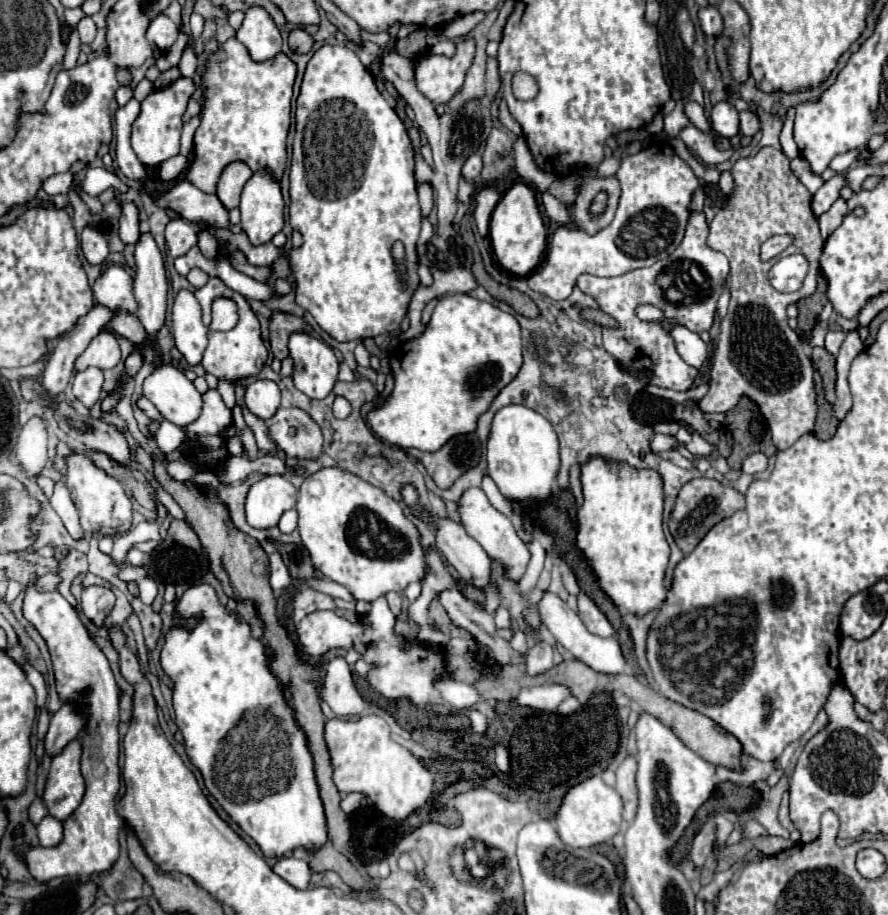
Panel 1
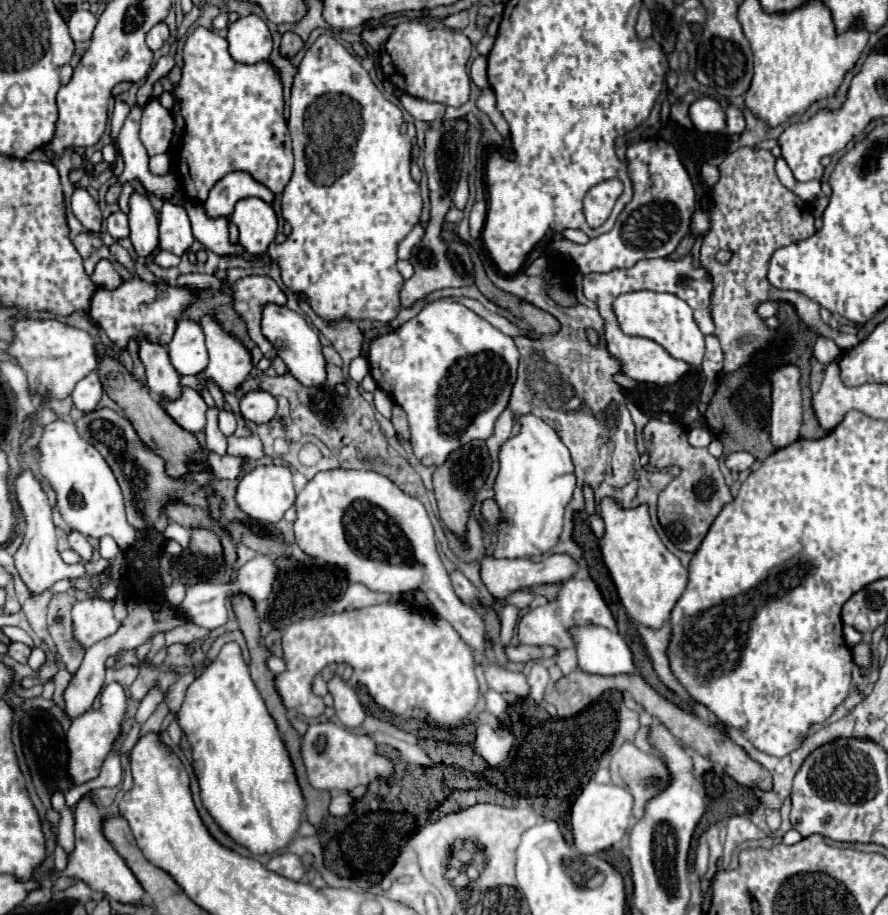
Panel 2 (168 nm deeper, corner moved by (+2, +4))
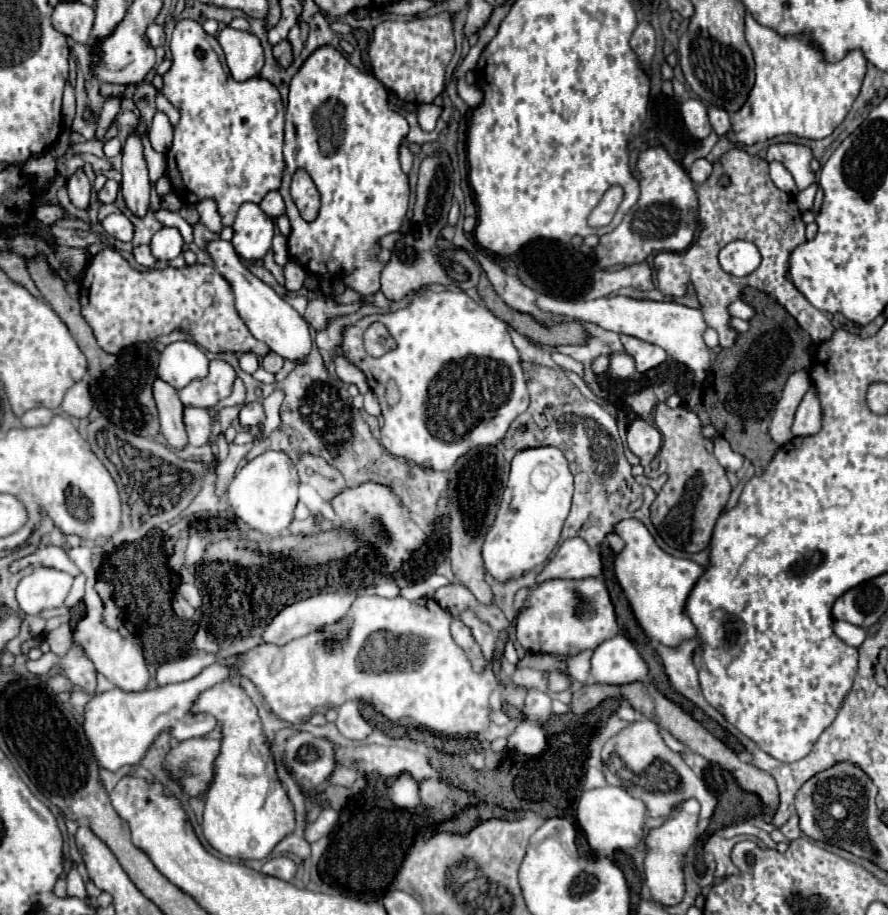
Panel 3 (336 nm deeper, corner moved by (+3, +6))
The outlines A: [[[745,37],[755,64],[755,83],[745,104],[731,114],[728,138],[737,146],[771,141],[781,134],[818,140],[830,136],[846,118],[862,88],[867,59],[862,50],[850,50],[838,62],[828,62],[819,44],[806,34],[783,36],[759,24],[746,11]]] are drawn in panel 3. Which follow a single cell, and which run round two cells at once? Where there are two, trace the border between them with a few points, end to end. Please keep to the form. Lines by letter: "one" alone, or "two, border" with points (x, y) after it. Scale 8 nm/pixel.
A: one

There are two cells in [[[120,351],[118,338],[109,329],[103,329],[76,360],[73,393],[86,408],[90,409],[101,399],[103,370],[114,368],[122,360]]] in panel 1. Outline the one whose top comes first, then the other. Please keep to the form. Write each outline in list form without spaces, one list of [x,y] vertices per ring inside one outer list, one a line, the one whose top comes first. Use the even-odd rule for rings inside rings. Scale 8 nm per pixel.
[[[103,329],[94,336],[86,350],[75,362],[75,371],[81,371],[88,367],[97,367],[102,371],[114,368],[122,360],[118,338],[109,331]]]
[[[97,367],[76,371],[73,384],[75,399],[80,400],[86,408],[90,409],[102,397],[103,371]]]

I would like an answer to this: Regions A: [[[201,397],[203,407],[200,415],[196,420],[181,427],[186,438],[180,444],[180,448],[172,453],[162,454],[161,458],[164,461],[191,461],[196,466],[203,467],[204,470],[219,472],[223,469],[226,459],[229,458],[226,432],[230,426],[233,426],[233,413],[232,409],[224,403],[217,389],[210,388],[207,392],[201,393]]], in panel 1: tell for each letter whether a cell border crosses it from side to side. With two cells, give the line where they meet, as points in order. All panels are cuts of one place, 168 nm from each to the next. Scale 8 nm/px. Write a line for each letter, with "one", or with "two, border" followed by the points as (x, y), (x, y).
A: one

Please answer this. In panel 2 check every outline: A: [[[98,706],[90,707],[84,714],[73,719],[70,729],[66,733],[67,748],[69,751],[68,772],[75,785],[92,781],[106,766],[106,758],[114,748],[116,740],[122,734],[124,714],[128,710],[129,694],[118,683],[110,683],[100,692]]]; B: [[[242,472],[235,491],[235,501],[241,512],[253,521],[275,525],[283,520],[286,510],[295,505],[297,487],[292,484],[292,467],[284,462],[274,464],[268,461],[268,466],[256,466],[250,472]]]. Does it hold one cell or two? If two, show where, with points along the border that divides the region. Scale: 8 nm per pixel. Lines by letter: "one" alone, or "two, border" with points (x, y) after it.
A: one
B: one

